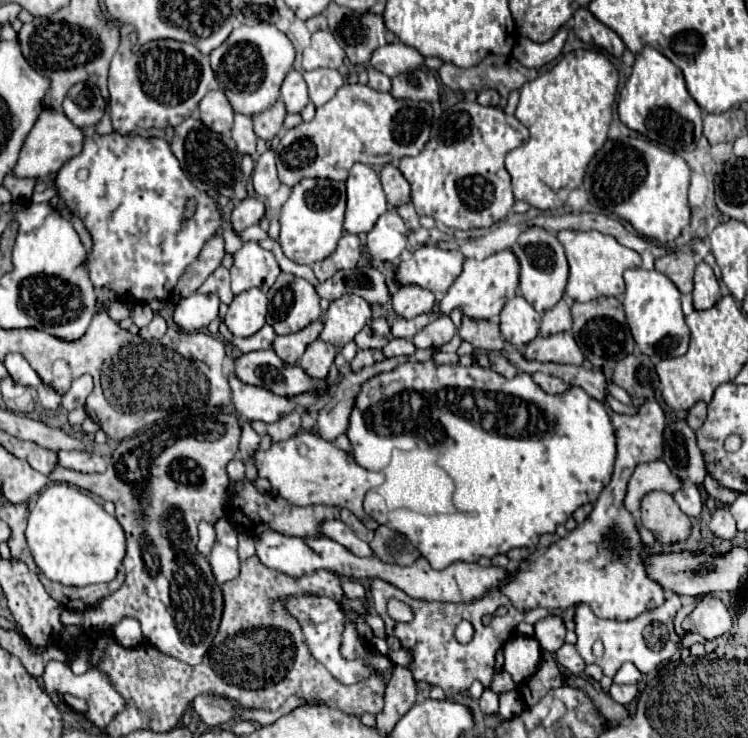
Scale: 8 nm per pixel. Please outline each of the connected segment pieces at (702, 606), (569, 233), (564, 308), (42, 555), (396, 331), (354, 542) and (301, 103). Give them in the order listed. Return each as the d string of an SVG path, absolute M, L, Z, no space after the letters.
M707 594L683 620L683 628L687 632L701 634L707 640L715 640L717 636L731 632L731 614L717 596Z
M561 230L557 238L565 248L571 268L565 294L577 302L589 302L599 296L621 296L625 292L623 272L627 268L641 266L641 256L635 250L621 246L613 236L601 234L597 230Z
M559 300L553 308L543 312L543 320L541 320L541 336L551 336L557 332L565 332L571 330L571 312L569 306L565 304L565 300Z
M55 482L39 492L25 536L39 570L65 586L111 582L125 556L125 532L115 516L107 514L87 492L65 482Z
M417 316L417 318L411 318L411 320L405 320L405 318L397 318L393 324L391 324L391 334L395 338L405 338L405 340L413 340L413 336L429 322L427 316Z
M327 520L321 524L321 534L339 542L341 546L345 546L347 550L351 550L357 556L375 556L373 550L369 548L367 542L363 542L361 538L357 538L341 520Z
M291 70L285 76L283 86L281 86L281 100L289 114L297 114L305 108L305 104L309 102L309 96L307 96L307 86L301 72Z

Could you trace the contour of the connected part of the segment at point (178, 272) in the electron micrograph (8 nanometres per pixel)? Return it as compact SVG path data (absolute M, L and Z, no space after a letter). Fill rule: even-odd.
M97 132L85 136L83 150L67 160L57 172L55 186L59 198L65 202L65 208L81 218L93 236L93 248L85 260L85 268L93 286L109 288L121 300L134 298L142 303L168 300L185 268L197 260L201 248L205 248L205 244L221 228L221 206L207 192L201 192L191 184L191 180L183 174L179 160L173 156L169 142L163 138L121 136L117 132L107 136ZM191 198L195 198L197 210L191 218L185 218L185 206Z

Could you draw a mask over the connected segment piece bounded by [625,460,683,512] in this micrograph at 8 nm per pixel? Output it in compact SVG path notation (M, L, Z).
M657 460L657 462L645 462L645 464L637 464L633 476L629 478L627 484L627 494L625 494L625 508L629 512L637 512L639 510L639 502L645 494L653 492L653 490L663 490L673 494L675 490L679 490L683 484L679 478L675 478L667 464Z

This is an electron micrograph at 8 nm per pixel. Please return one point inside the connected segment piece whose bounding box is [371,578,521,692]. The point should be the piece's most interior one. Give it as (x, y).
(438, 658)

